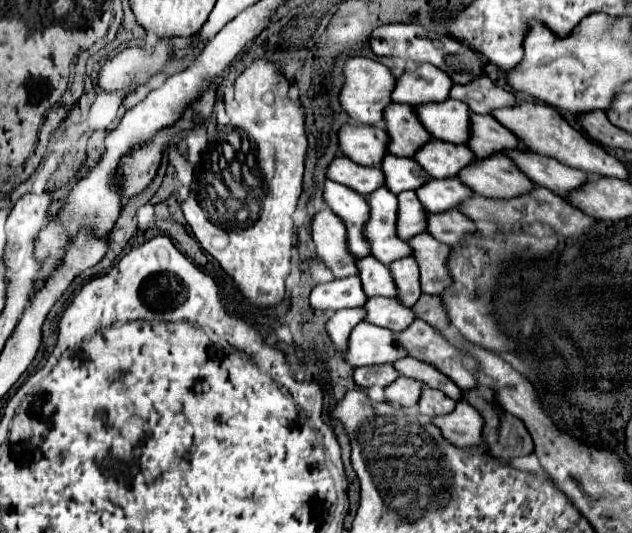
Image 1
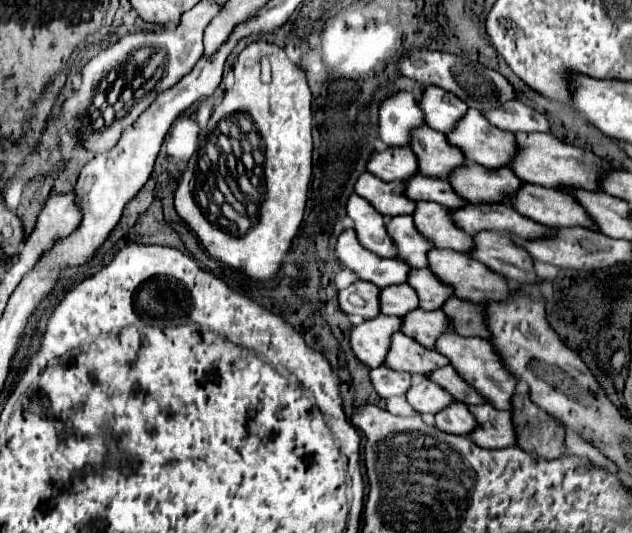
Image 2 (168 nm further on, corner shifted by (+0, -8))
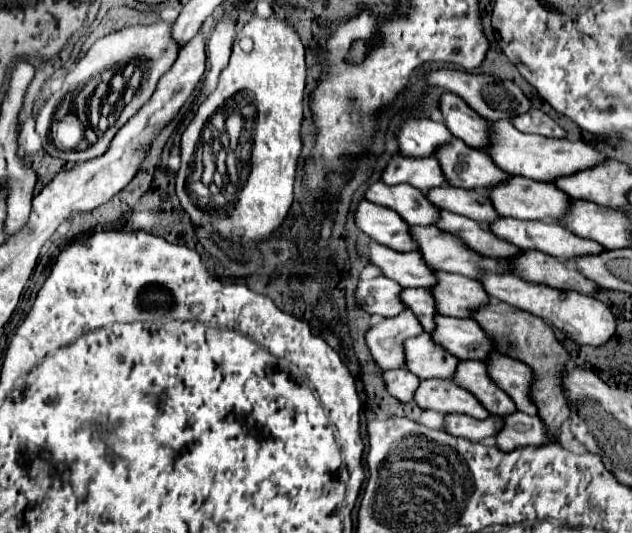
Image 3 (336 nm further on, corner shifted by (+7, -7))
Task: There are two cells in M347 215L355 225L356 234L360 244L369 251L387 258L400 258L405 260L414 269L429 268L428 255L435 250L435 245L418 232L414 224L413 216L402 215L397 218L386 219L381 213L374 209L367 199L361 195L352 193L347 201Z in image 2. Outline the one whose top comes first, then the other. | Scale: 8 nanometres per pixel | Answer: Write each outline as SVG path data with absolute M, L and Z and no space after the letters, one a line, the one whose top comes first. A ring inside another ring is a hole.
M352 193L347 201L347 215L355 225L360 244L381 257L397 258L397 244L389 235L385 216L374 209L367 199Z
M402 215L386 219L389 235L397 244L397 258L405 260L414 269L429 268L428 255L435 245L418 232L413 216Z

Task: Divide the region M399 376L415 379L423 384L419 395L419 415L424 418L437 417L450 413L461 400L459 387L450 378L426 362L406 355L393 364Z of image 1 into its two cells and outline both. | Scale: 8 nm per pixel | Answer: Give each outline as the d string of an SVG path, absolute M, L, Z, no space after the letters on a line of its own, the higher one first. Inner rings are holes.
M404 355L403 358L394 362L393 367L395 371L398 371L399 376L415 379L422 383L423 386L442 391L453 401L461 400L462 394L459 387L451 382L450 378L445 377L440 371L426 362Z
M423 386L419 395L419 415L424 418L437 417L450 413L456 406L456 401L450 399L442 391Z

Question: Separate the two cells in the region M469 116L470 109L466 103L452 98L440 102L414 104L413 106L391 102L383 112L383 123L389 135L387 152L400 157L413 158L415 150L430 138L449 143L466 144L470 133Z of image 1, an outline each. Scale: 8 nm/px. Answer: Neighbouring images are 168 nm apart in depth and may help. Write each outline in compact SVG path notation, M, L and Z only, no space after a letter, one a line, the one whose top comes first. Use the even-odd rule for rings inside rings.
M456 99L414 104L415 118L434 139L466 144L470 133L470 109Z
M389 103L384 108L383 123L389 135L387 152L393 155L413 158L415 150L431 138L415 118L412 106L404 103Z

